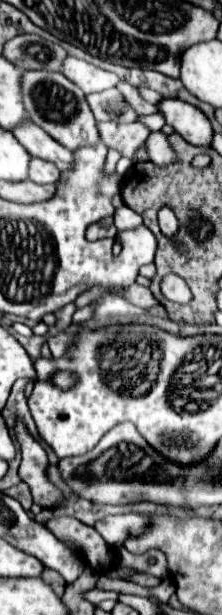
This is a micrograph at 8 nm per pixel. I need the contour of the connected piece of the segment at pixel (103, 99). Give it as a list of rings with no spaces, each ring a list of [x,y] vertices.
[[[117,88],[111,90],[103,90],[97,94],[87,94],[87,104],[95,116],[95,120],[103,122],[103,120],[113,120],[113,122],[135,122],[137,114],[131,106],[127,106],[127,102],[123,100],[123,96],[119,94]]]

